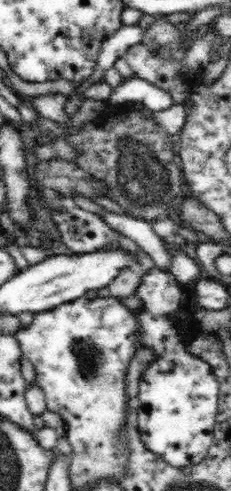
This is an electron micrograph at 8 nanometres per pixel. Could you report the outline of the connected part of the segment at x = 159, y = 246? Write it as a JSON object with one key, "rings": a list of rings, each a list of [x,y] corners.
{"rings":[[[106,210],[100,213],[99,217],[115,232],[120,232],[130,240],[134,240],[151,256],[159,269],[169,272],[171,254],[167,251],[166,243],[154,232],[149,221]]]}

